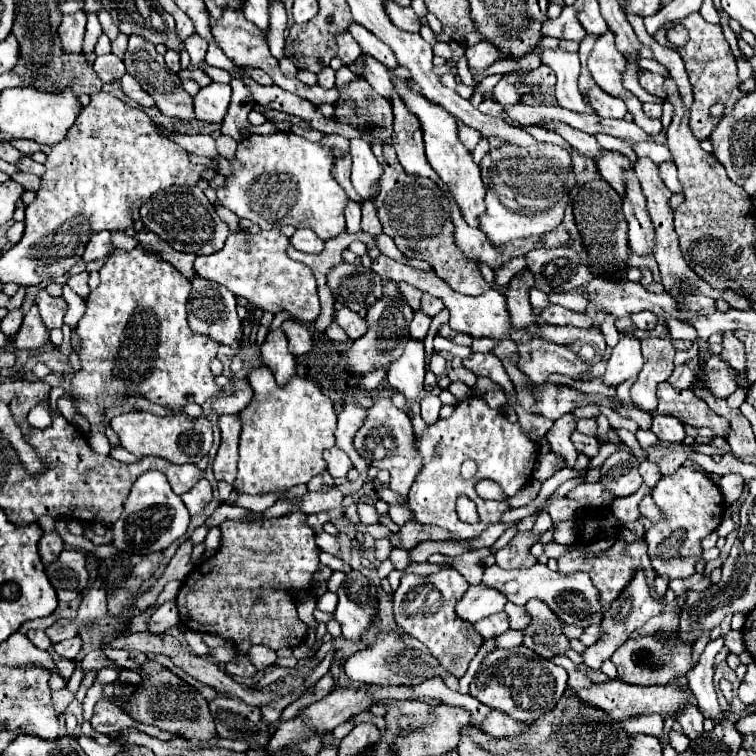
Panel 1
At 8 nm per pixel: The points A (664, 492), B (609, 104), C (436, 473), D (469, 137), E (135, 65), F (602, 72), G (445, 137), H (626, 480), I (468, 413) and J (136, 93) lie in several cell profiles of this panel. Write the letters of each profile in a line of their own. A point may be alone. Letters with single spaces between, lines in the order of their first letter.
A
B
C I
D
E
F
G
H
J

